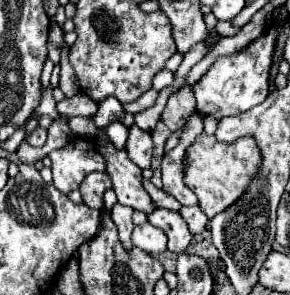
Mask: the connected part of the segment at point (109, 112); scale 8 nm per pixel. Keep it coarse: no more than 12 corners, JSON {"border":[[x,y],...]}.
{"border":[[109,96],[93,116],[97,128],[119,122],[125,116],[119,100]]}

